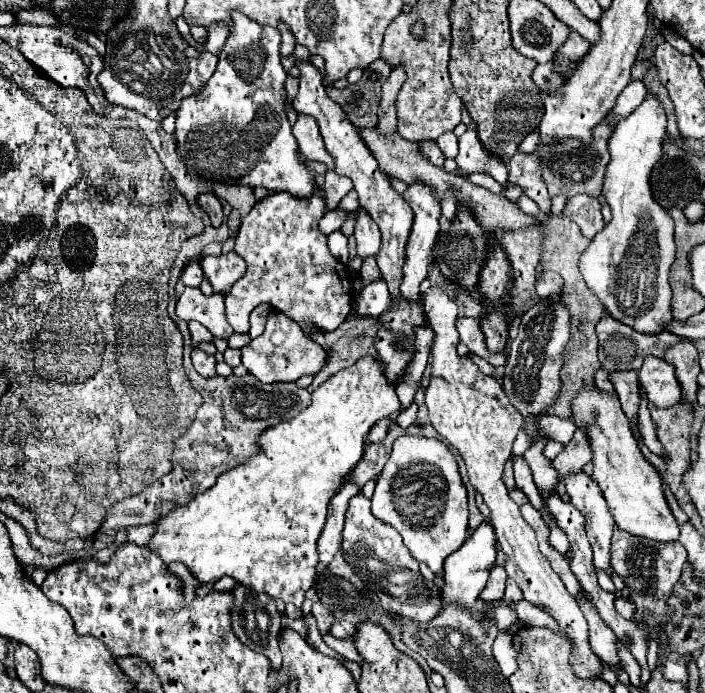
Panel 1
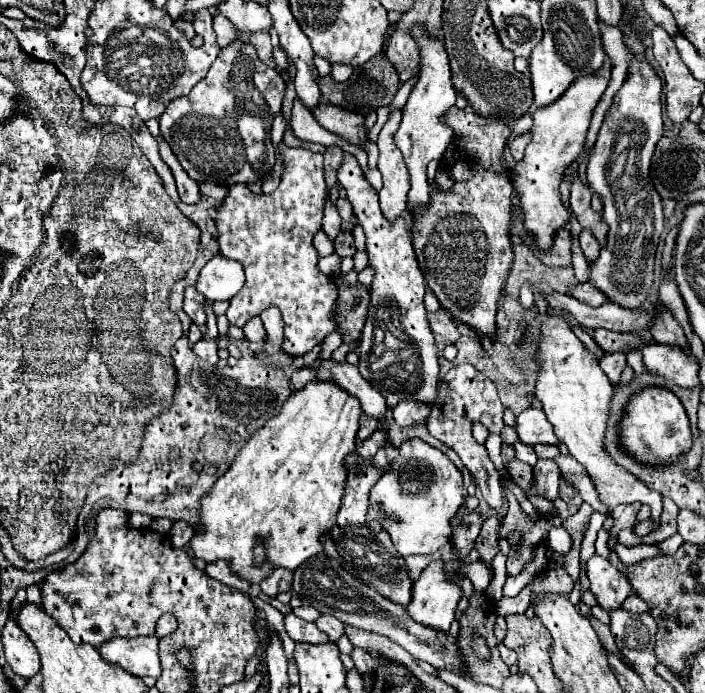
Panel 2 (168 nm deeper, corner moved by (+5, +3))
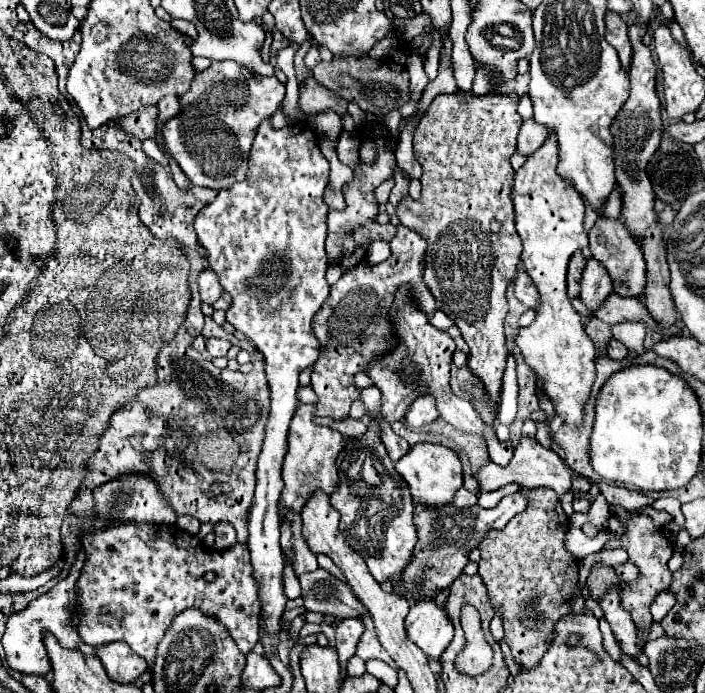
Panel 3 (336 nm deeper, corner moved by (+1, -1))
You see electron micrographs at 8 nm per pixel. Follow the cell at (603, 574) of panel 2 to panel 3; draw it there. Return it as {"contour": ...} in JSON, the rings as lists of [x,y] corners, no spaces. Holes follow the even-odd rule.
{"contour":[[[607,589],[607,595],[603,595],[597,603],[601,605],[605,619],[611,625],[613,635],[619,641],[621,651],[635,659],[641,653],[641,647],[637,645],[635,623],[631,621],[631,615],[619,603],[619,593],[615,593],[615,589]]]}

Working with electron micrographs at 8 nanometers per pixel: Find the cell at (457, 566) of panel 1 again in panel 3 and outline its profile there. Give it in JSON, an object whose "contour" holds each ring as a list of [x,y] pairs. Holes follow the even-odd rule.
{"contour":[[[419,601],[405,617],[405,629],[429,659],[439,659],[453,639],[455,627],[445,609],[435,601]]]}

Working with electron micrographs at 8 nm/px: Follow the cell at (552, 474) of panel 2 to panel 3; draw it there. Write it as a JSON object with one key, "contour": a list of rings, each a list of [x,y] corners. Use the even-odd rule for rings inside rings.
{"contour":[[[519,491],[513,495],[505,495],[499,501],[499,505],[493,509],[483,509],[479,505],[473,505],[467,509],[459,509],[455,505],[445,505],[441,509],[427,509],[427,507],[423,509],[421,505],[417,505],[415,507],[417,509],[415,527],[417,527],[419,541],[415,545],[415,553],[413,553],[411,563],[401,573],[401,577],[405,581],[405,591],[411,593],[409,601],[417,603],[421,599],[433,599],[433,597],[437,597],[439,591],[451,587],[455,577],[467,565],[469,553],[475,547],[479,547],[481,539],[491,529],[505,527],[507,521],[511,517],[515,517],[517,513],[521,513],[523,509],[527,509],[527,505],[529,505],[529,501]]]}

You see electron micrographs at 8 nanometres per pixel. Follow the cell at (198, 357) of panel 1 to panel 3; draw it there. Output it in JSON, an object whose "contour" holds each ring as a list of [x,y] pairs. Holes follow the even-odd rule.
{"contour":[[[207,339],[207,357],[209,359],[225,357],[229,347],[231,347],[231,343],[225,341],[225,339]]]}

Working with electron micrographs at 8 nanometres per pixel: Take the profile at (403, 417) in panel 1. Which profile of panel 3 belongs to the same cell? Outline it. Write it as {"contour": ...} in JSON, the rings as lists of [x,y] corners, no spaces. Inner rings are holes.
{"contour":[[[423,395],[407,409],[403,423],[405,423],[405,427],[423,427],[423,425],[433,423],[437,419],[437,415],[439,413],[435,409],[435,399],[431,395]]]}

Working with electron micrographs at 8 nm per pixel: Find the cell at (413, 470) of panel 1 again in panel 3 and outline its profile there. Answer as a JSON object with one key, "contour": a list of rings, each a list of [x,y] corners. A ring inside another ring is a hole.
{"contour":[[[417,443],[415,447],[409,449],[407,455],[403,455],[395,463],[395,469],[407,481],[415,505],[423,505],[423,507],[443,507],[443,505],[449,505],[449,503],[453,503],[455,493],[463,487],[461,461],[459,461],[459,457],[451,449],[447,449],[443,445]]]}

